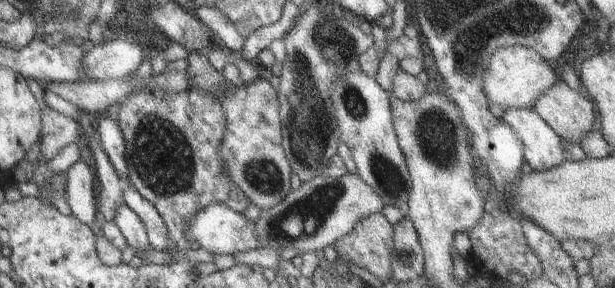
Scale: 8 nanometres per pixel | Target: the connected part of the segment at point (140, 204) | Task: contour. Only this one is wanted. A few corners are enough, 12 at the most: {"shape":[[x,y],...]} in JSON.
{"shape":[[129,182],[124,205],[139,217],[150,248],[165,251],[166,226]]}

